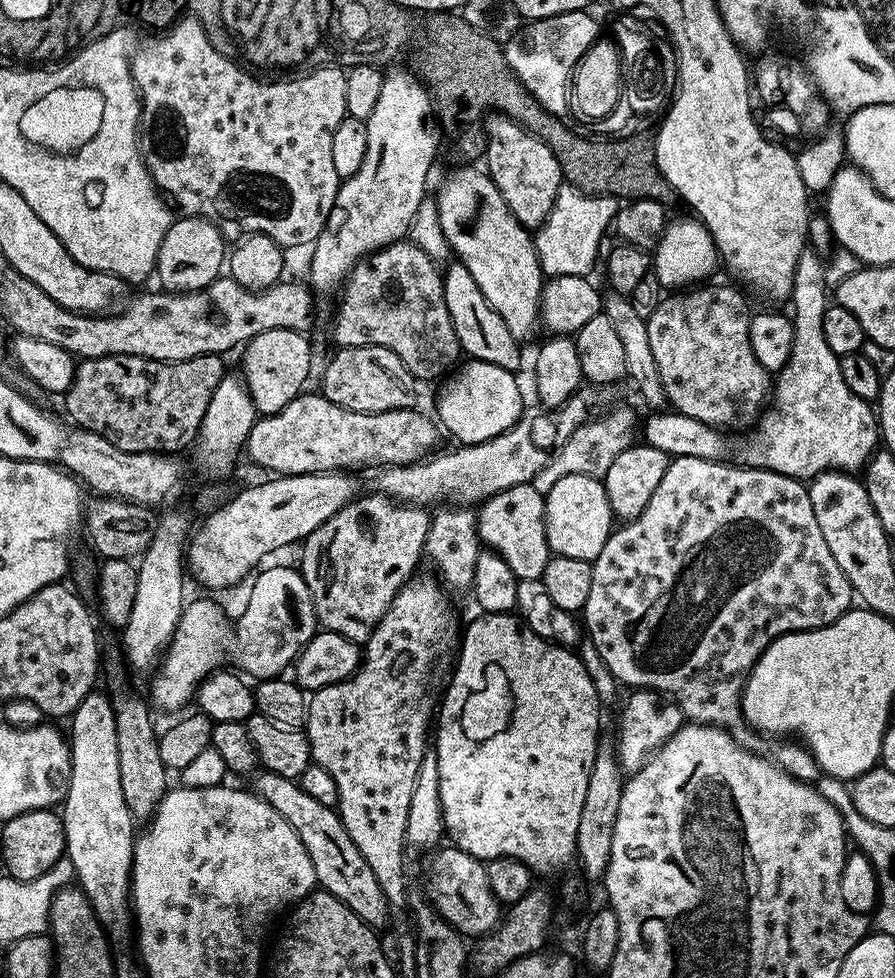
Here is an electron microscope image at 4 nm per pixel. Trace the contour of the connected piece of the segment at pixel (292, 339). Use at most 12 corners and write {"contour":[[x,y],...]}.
{"contour":[[266,330],[244,352],[244,385],[269,416],[305,391],[312,344]]}

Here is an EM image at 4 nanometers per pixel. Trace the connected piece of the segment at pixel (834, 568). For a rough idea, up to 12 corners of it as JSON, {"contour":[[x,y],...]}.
{"contour":[[685,456],[592,561],[610,674],[745,725],[775,636],[854,593],[805,481]]}

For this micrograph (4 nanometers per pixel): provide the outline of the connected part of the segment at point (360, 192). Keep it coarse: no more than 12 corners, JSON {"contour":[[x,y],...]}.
{"contour":[[415,71],[388,72],[362,170],[315,242],[313,293],[411,233],[440,148]]}

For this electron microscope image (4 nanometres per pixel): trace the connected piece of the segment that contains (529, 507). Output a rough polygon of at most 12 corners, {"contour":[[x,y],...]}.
{"contour":[[510,486],[476,512],[481,545],[517,580],[539,580],[550,553],[544,498]]}

